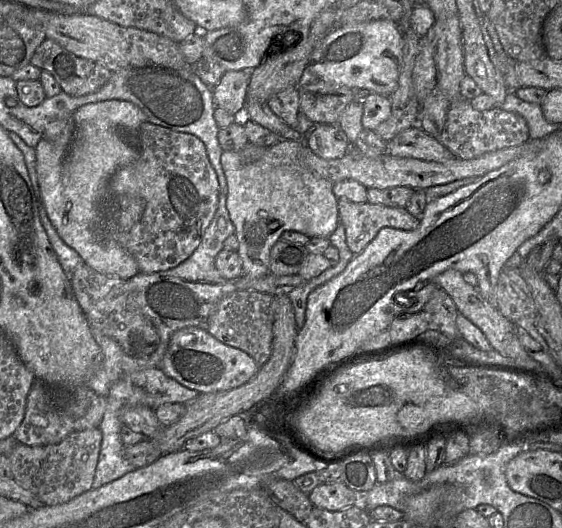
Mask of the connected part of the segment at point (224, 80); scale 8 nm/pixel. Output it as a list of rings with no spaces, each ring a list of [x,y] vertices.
[[[225,71],[218,84],[212,88],[216,107],[236,117],[241,117],[246,106],[249,83],[248,71]]]

